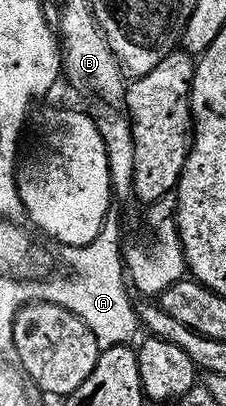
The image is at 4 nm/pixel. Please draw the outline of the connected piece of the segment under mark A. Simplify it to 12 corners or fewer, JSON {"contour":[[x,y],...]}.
{"contour":[[122,212],[100,236],[62,244],[82,284],[82,312],[97,346],[127,345],[140,330],[128,296]]}

